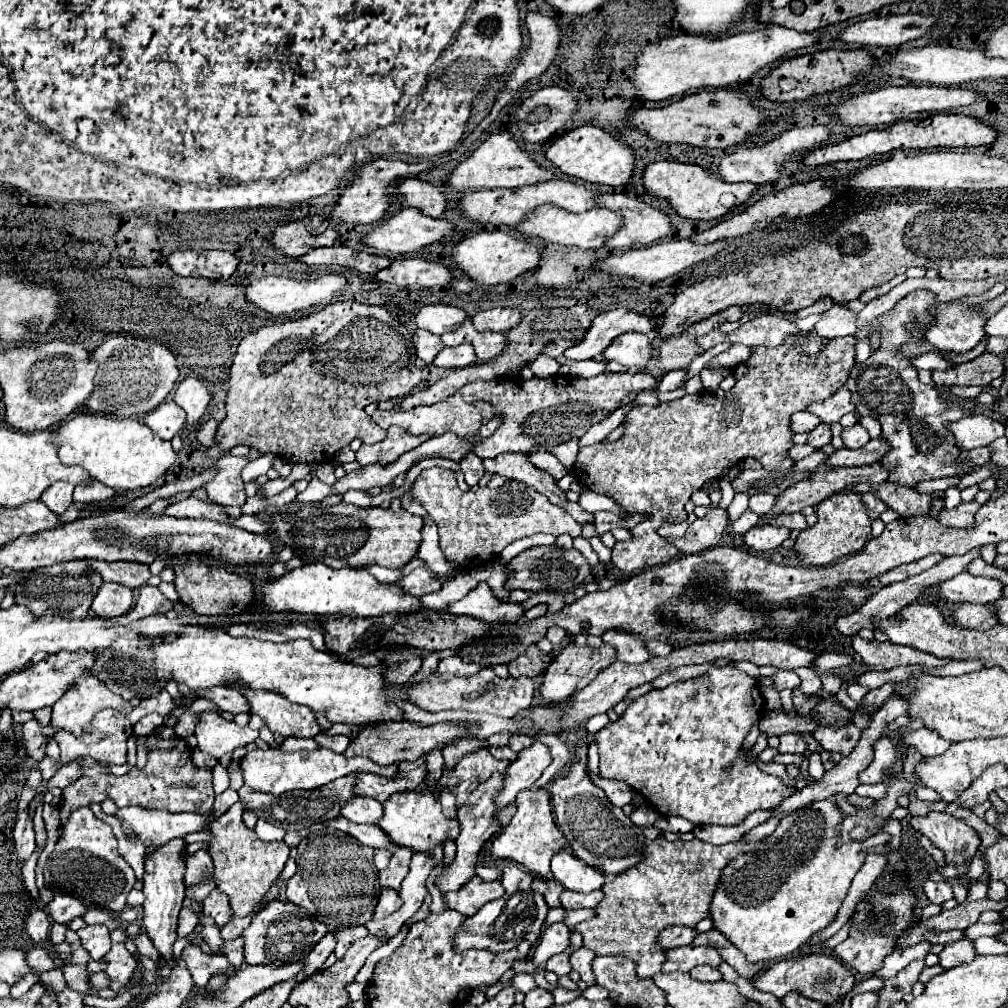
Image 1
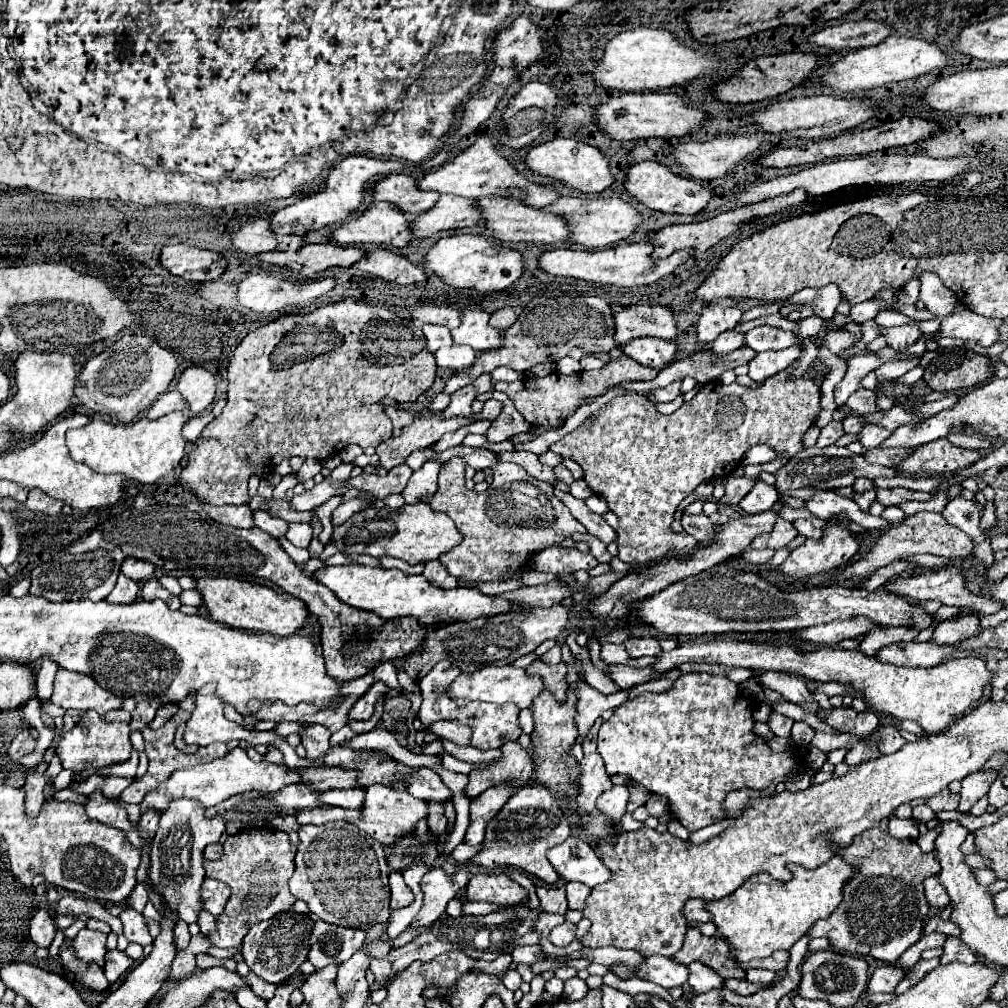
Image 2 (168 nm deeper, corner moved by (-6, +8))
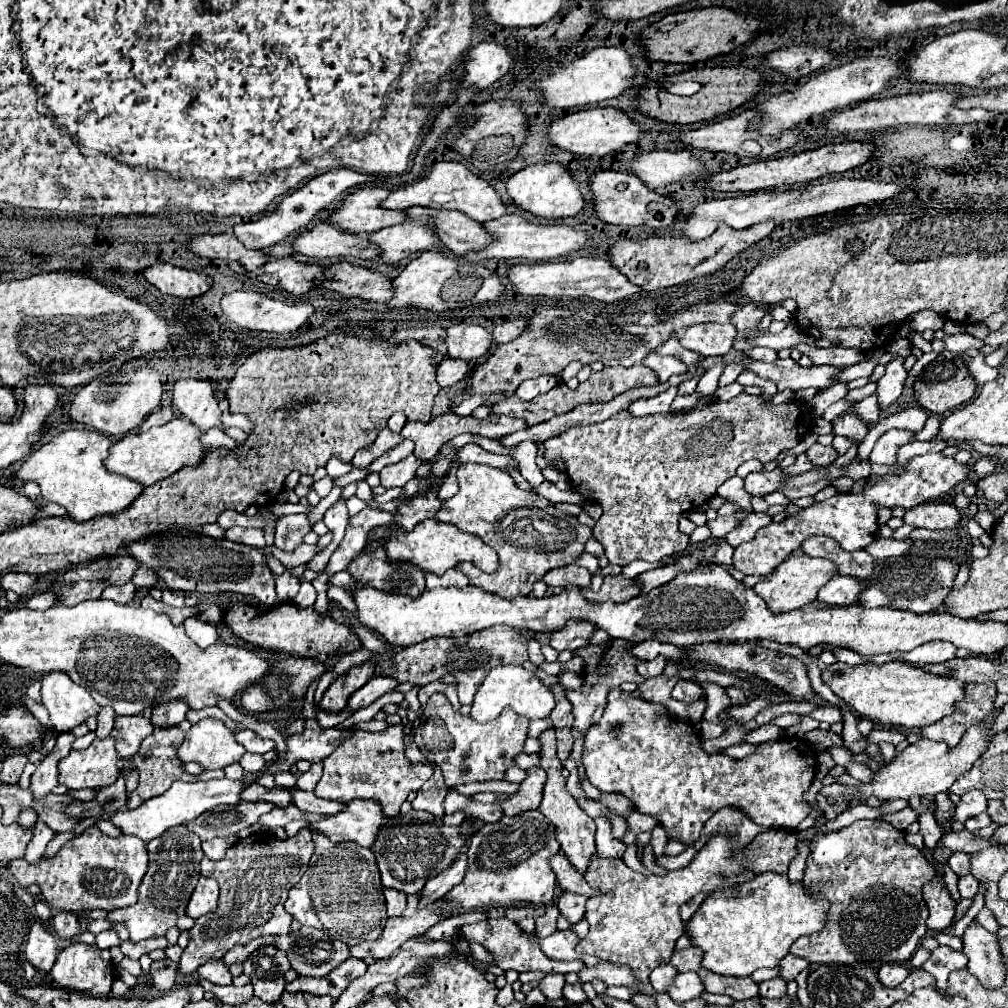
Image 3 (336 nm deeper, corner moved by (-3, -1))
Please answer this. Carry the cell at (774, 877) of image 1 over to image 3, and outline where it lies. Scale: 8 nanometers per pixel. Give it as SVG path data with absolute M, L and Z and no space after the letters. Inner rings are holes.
M766 872L750 882L712 892L686 922L686 936L692 940L692 946L698 946L704 952L700 962L702 968L722 976L750 976L758 968L776 968L796 938L822 930L826 908L826 900L810 896L802 884L790 884L788 876Z

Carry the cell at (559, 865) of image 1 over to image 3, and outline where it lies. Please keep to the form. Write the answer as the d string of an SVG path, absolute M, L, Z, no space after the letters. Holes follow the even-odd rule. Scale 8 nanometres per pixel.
M556 854L550 864L552 864L552 868L554 868L556 882L558 882L564 890L570 890L570 892L576 892L576 894L582 894L582 896L588 896L588 898L598 894L596 890L590 888L590 884L584 880L584 876L578 874L578 870L572 868L572 864L568 864L566 856Z

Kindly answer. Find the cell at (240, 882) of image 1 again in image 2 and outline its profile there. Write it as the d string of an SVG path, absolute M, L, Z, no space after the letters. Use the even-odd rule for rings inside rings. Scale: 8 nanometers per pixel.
M247 827L227 837L223 849L225 853L221 855L219 861L205 861L203 867L207 871L207 877L225 881L231 887L231 899L227 901L225 913L217 917L217 931L207 939L201 933L191 937L189 945L175 955L167 987L177 985L197 969L195 955L205 953L209 943L217 947L241 947L241 941L253 923L259 923L261 919L271 919L273 915L293 907L295 897L291 895L287 883L295 871L295 863L287 833L277 831L273 827Z

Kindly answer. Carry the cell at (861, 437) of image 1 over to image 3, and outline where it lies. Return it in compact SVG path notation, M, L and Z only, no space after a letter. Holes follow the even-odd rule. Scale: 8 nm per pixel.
M890 430L890 432L886 432L876 442L876 446L870 454L870 462L872 464L894 464L898 448L912 442L912 440L914 440L912 430Z

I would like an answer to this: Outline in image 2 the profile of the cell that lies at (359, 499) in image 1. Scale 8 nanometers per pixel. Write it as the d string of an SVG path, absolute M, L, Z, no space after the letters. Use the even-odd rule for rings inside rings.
M335 495L335 497L331 497L327 503L323 503L321 507L317 507L315 509L315 513L317 513L317 517L323 521L323 525L325 525L325 529L327 529L327 525L329 525L329 519L331 519L331 513L337 509L337 505L341 505L343 503L343 497L341 495Z

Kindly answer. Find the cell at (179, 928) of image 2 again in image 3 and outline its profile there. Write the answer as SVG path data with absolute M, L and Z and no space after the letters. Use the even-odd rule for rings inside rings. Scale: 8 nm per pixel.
M168 958L152 962L150 976L152 976L154 988L158 988L160 992L168 992L176 984L176 970L178 970L178 964Z

